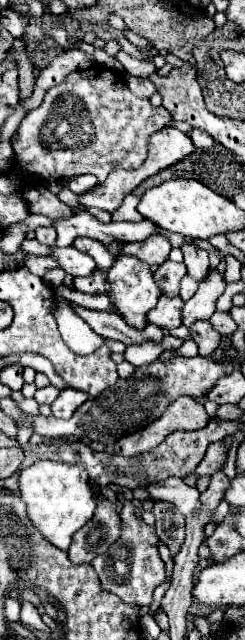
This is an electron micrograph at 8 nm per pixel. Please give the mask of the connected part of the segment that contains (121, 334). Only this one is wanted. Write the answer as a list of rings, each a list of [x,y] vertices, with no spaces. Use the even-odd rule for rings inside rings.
[[[70,303],[70,305],[92,327],[92,331],[96,331],[104,339],[114,339],[114,341],[122,341],[126,345],[136,345],[136,343],[144,343],[144,341],[160,343],[164,337],[162,329],[156,325],[146,325],[144,329],[136,329],[136,327],[130,327],[116,313],[86,309],[76,303]]]

